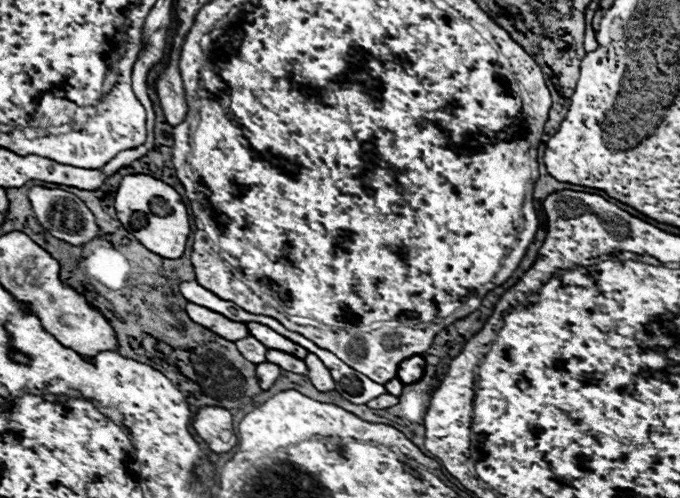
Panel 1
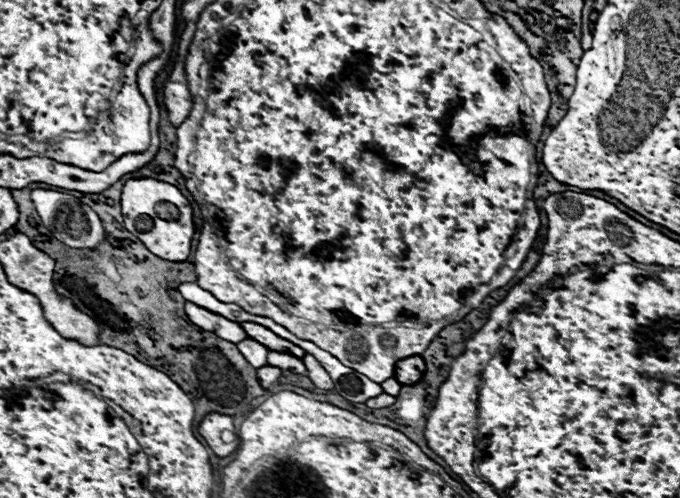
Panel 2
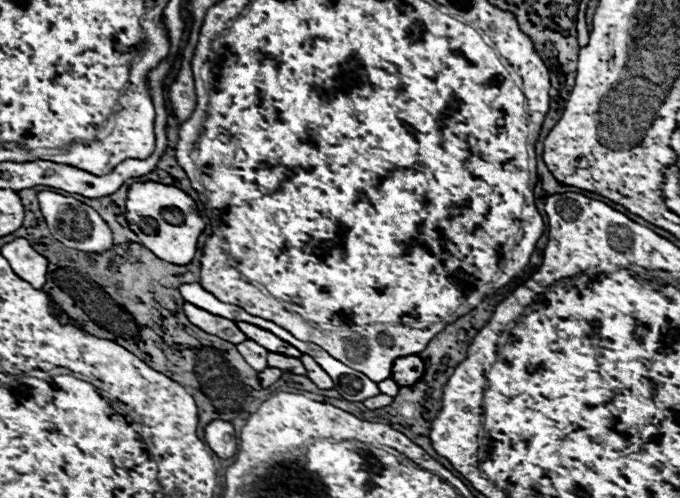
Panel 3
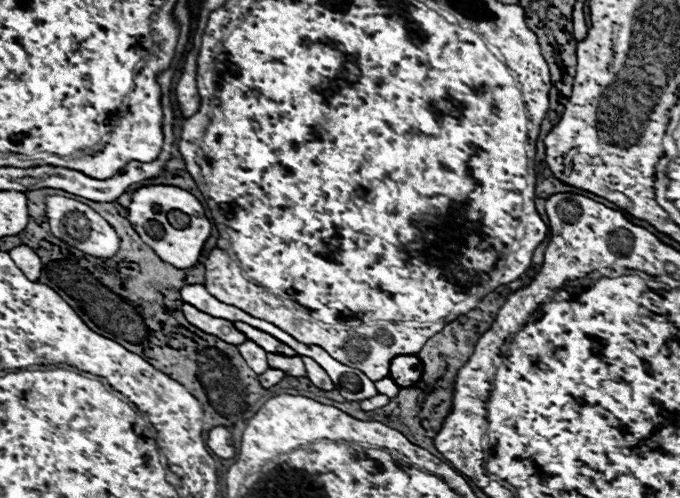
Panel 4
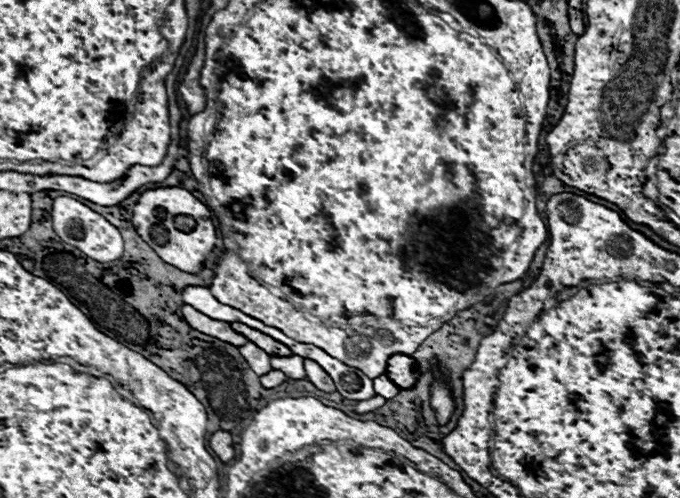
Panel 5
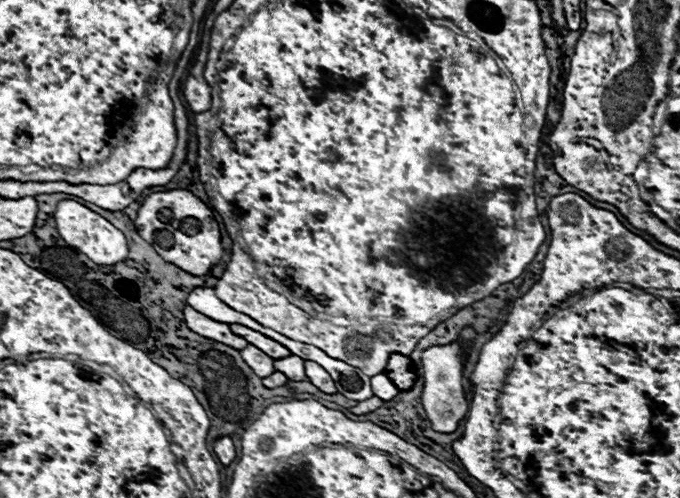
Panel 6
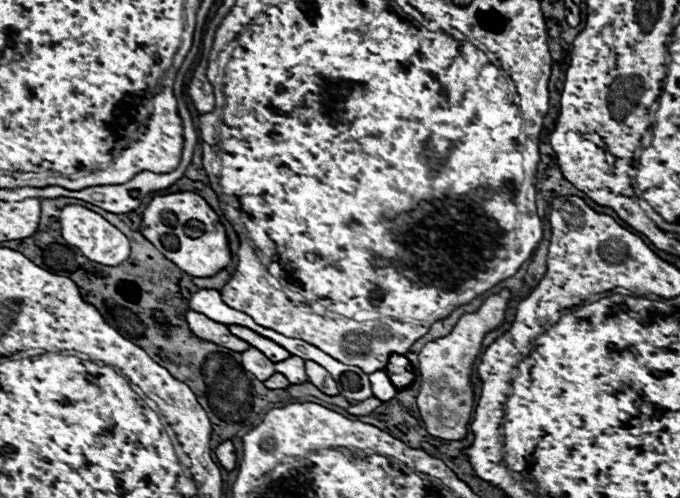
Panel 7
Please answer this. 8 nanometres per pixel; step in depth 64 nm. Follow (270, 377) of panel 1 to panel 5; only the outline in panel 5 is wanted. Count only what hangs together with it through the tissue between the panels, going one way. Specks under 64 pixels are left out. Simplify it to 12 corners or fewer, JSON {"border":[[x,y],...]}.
{"border":[[280,370],[260,376],[262,386],[280,386],[286,376]]}

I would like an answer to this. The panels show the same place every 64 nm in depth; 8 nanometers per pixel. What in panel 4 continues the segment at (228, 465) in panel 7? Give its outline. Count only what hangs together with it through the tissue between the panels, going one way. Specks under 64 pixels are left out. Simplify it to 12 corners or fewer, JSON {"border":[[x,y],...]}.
{"border":[[226,426],[208,430],[208,448],[218,458],[232,458],[232,432]]}

